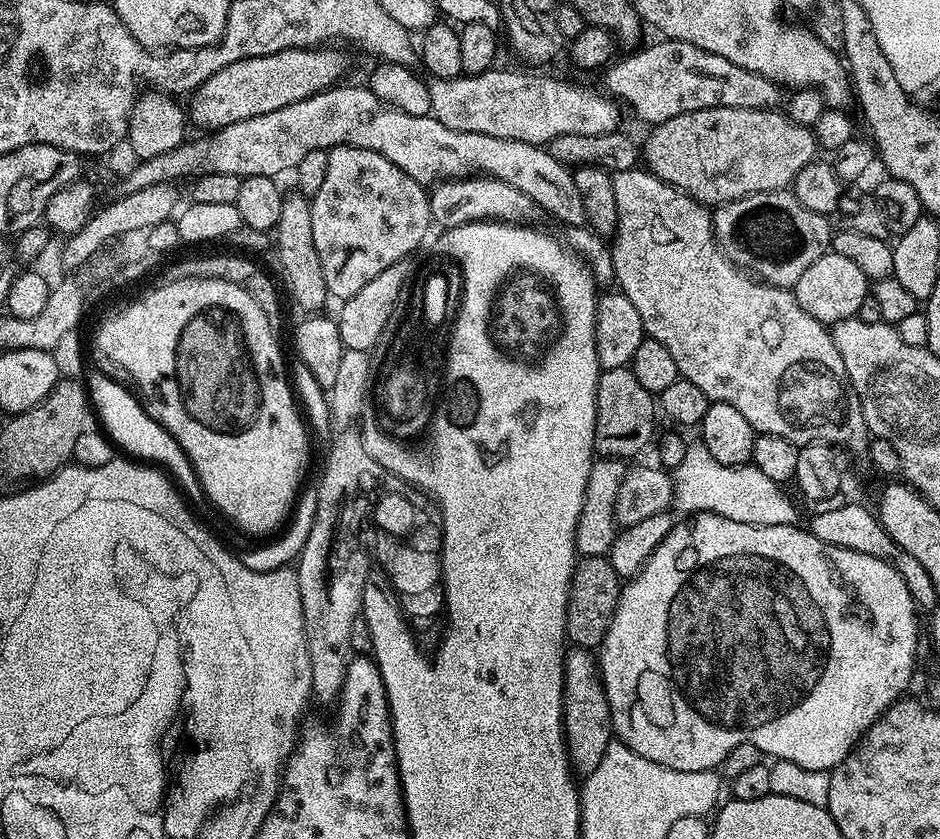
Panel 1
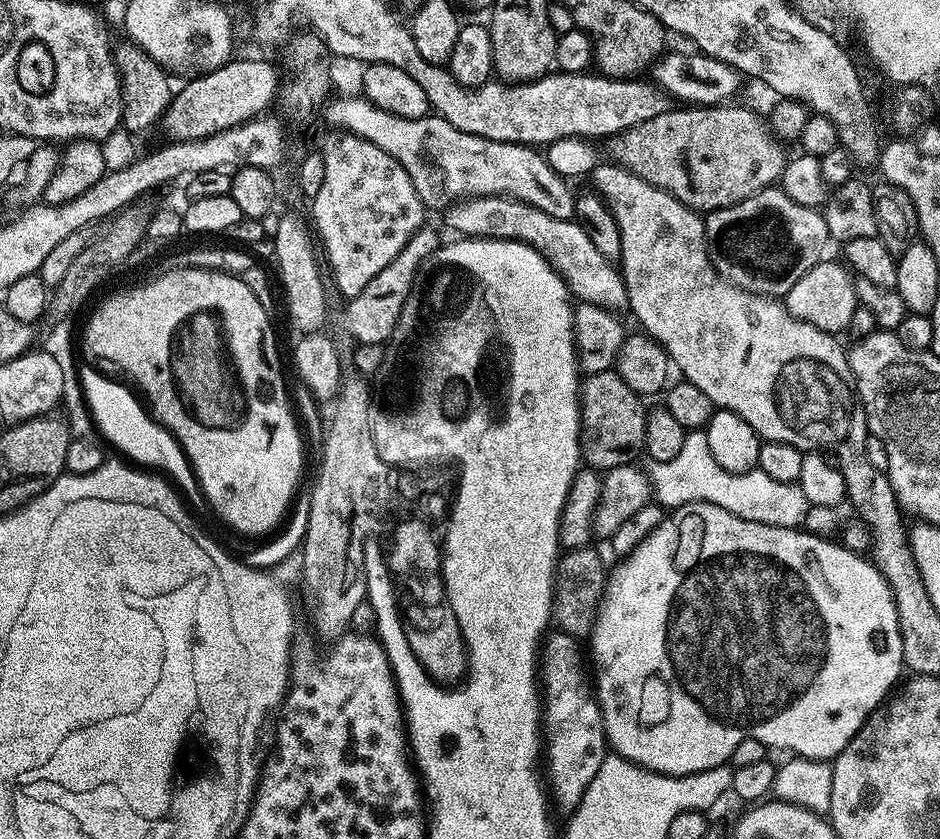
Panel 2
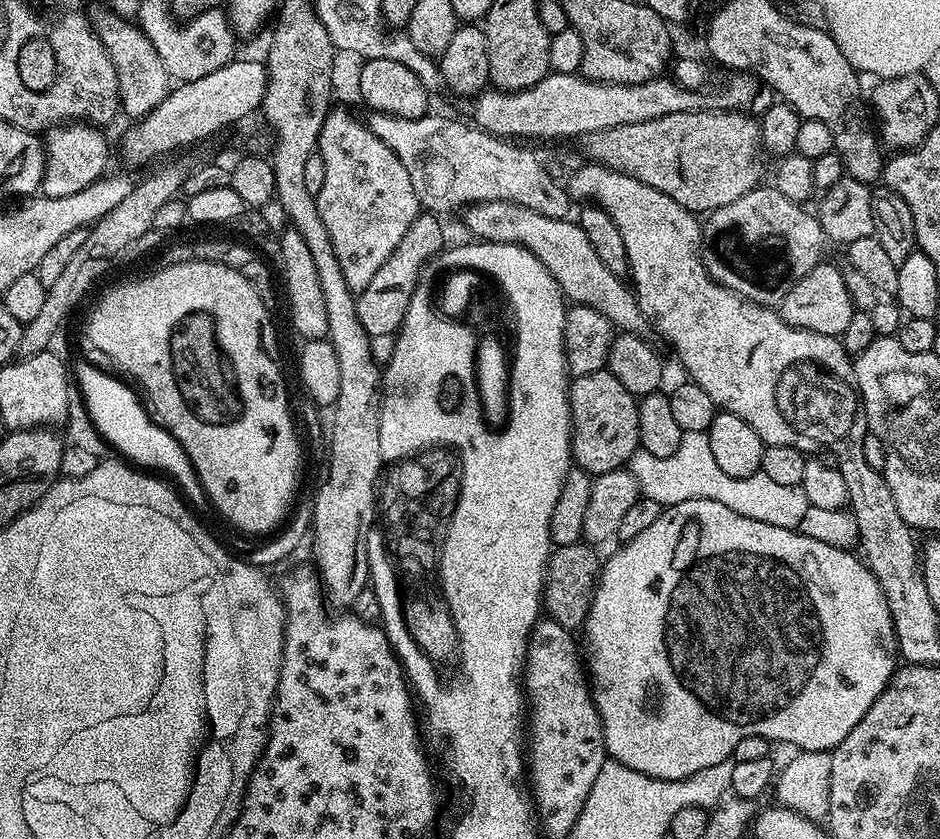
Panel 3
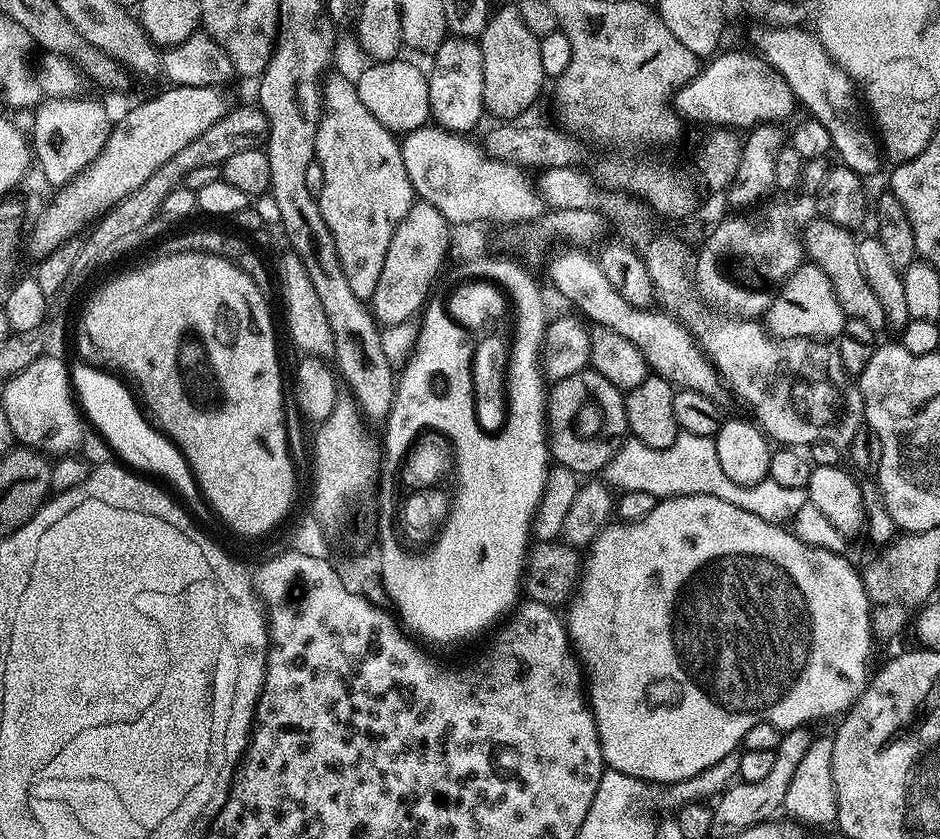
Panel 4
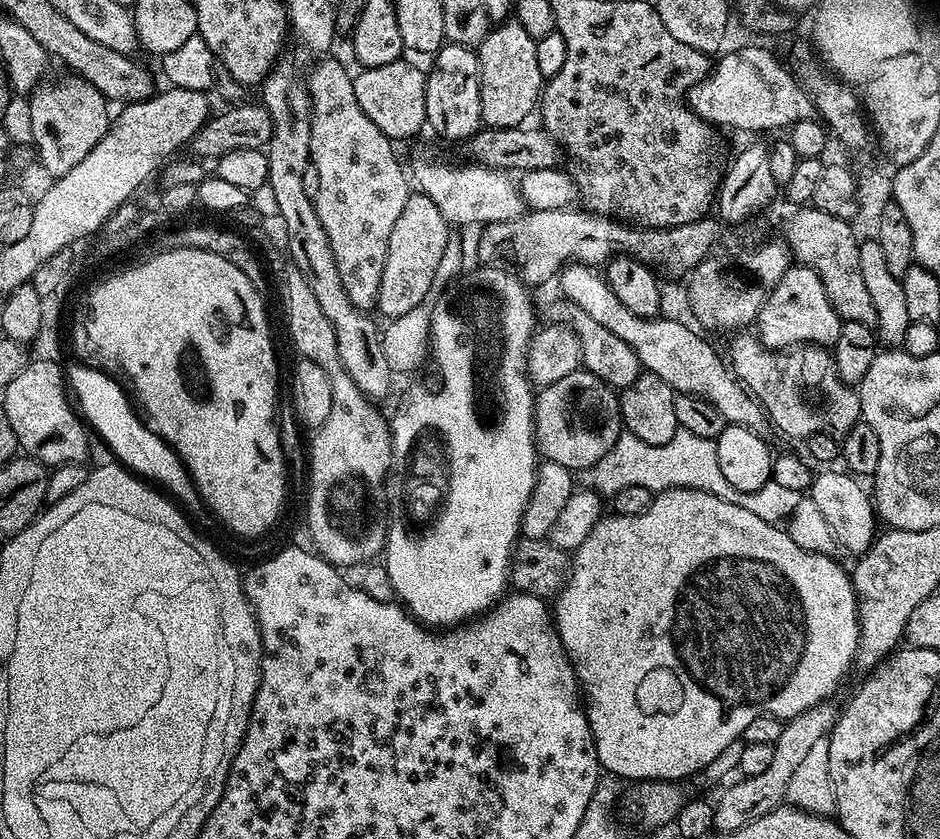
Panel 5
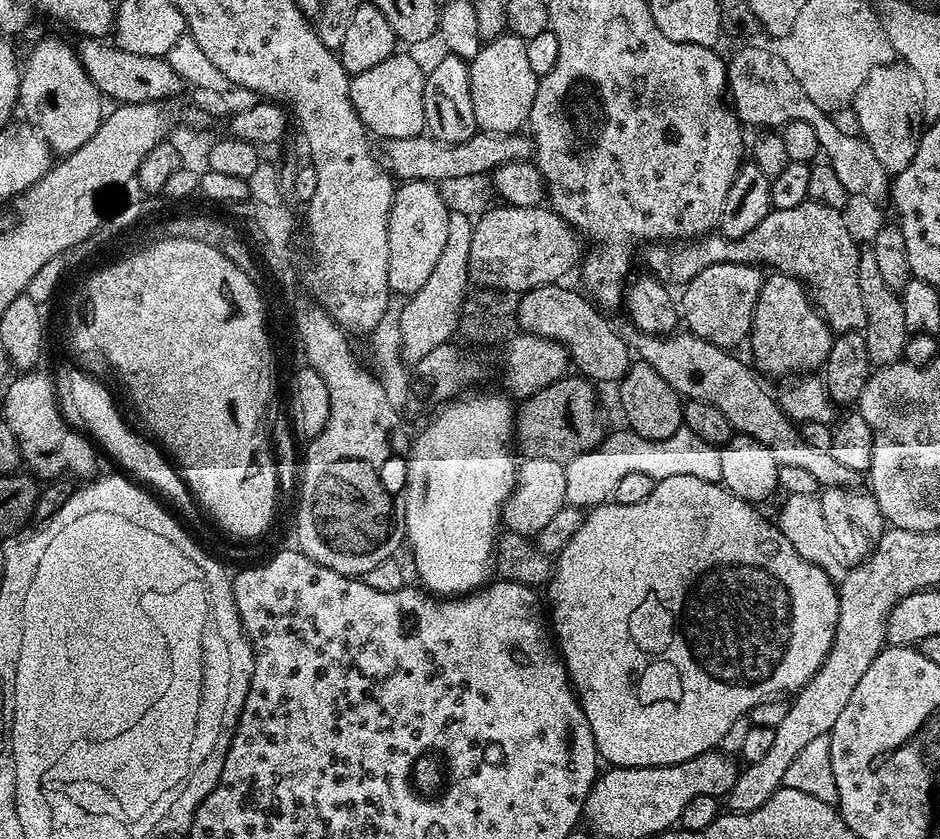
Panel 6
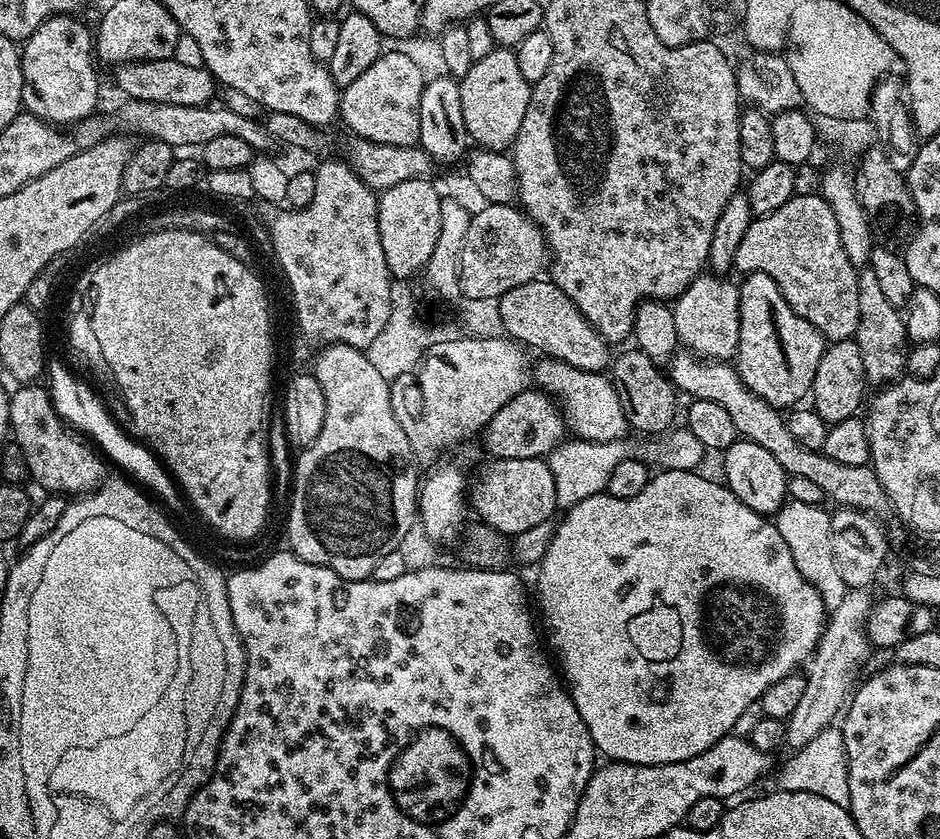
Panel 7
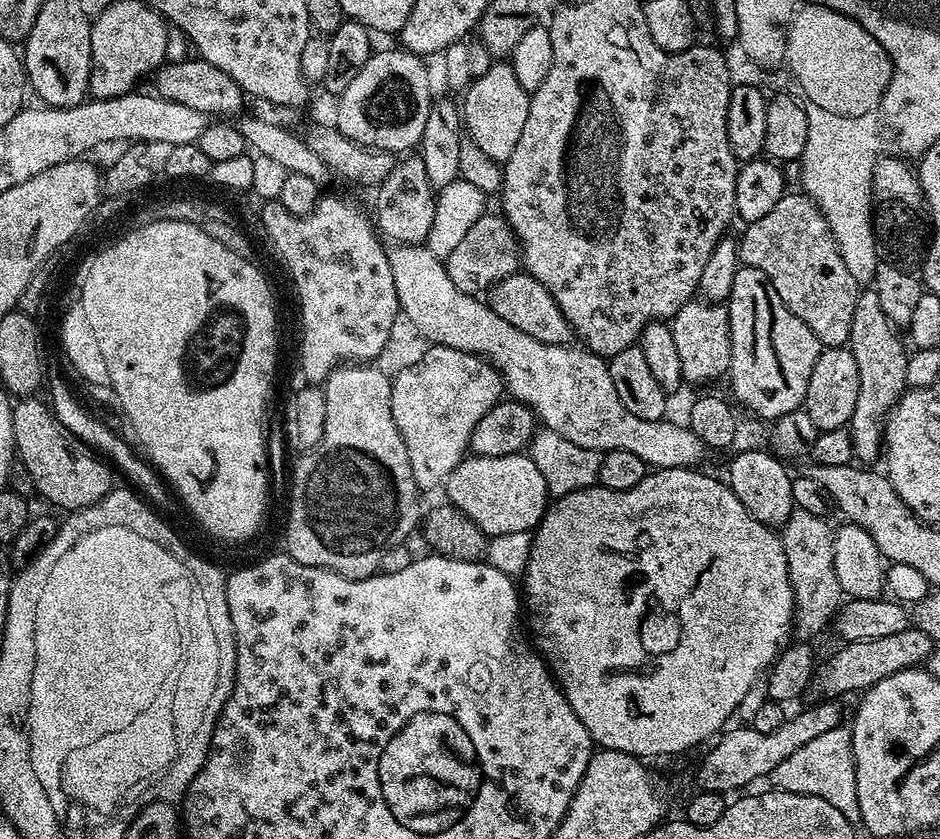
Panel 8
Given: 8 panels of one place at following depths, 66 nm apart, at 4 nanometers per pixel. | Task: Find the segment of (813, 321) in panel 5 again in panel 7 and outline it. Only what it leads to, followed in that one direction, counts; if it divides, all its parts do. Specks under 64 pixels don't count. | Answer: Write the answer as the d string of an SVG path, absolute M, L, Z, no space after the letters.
M749 272L743 280L744 284L739 285L740 337L735 367L744 385L771 408L791 409L811 393L814 370L818 370L826 341L806 318L794 314L770 274Z

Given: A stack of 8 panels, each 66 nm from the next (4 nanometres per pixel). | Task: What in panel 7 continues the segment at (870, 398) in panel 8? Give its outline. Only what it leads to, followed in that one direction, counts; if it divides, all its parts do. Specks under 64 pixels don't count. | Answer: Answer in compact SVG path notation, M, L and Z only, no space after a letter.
M871 266L859 273L860 293L858 294L858 330L855 334L857 346L862 350L862 366L866 370L866 381L869 385L887 386L894 380L901 379L908 362L910 341L904 325L901 309L882 294L878 278Z

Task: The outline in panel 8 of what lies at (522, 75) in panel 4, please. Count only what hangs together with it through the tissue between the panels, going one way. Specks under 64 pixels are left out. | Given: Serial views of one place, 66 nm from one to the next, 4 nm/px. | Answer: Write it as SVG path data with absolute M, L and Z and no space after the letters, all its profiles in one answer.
M492 62L484 73L473 79L462 99L462 128L467 139L473 140L478 150L491 160L508 160L526 126L526 114L530 114L530 94L518 86L511 63Z

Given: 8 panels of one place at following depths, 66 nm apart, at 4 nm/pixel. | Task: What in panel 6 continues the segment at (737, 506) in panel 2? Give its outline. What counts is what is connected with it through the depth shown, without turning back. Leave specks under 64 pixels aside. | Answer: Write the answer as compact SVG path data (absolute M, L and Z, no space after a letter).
M682 426L665 440L647 440L637 432L623 431L609 431L604 443L566 461L566 501L571 507L587 510L597 504L609 503L614 486L618 486L625 474L646 474L654 481L674 478L674 474L690 474L706 482L719 481L722 474L720 448L710 442L702 442L702 438L688 428Z

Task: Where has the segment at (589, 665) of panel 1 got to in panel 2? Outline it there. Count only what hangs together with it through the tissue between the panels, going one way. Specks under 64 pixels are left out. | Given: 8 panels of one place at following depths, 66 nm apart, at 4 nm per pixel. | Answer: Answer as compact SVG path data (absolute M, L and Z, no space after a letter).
M559 630L553 631L542 644L542 724L546 729L546 776L555 803L557 800L565 810L578 806L586 786L594 782L594 774L598 774L598 766L602 766L610 748L608 737L604 734L600 701L596 698L589 669L587 672L583 668L586 656L580 653L580 647L574 637Z

